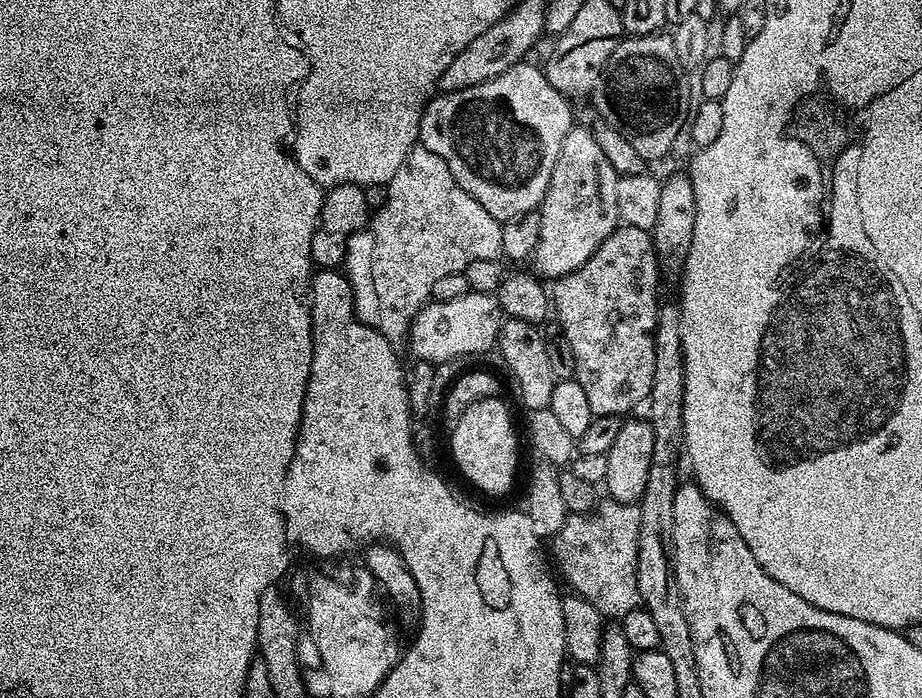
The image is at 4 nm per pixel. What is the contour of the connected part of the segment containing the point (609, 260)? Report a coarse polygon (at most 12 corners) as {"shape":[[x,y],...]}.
{"shape":[[617,227],[550,304],[593,417],[654,382],[653,233]]}

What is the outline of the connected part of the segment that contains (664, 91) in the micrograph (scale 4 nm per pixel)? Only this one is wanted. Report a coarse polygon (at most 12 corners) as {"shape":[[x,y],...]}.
{"shape":[[671,35],[621,39],[590,97],[645,162],[686,124]]}

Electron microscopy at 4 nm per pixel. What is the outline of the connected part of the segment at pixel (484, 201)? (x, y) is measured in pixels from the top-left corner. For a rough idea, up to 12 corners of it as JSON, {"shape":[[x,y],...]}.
{"shape":[[537,65],[429,99],[419,143],[527,217],[574,127]]}

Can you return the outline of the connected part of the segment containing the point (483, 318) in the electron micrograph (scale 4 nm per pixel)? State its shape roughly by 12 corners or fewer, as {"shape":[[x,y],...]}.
{"shape":[[495,295],[425,303],[408,329],[435,366],[496,348]]}

